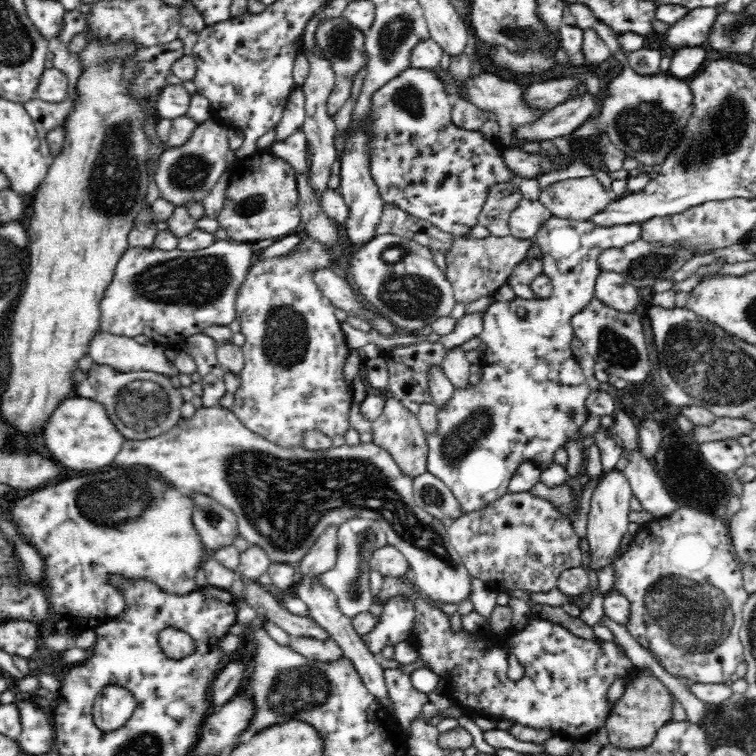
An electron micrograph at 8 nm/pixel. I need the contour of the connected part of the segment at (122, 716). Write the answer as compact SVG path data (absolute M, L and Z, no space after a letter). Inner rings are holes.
M108 685L98 692L93 700L92 719L102 733L111 733L126 728L137 702L132 691L118 685Z

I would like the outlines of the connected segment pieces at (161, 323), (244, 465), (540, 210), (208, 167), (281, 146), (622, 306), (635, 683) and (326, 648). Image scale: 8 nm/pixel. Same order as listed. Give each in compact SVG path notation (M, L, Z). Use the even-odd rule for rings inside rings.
M228 238L215 240L214 244L210 244L208 248L192 252L184 252L178 249L167 251L156 248L147 249L142 247L129 247L124 251L124 254L118 261L115 268L114 278L106 289L104 298L102 299L101 330L118 336L127 336L128 338L134 338L139 334L143 334L144 336L148 336L148 338L154 342L165 347L180 347L183 340L188 338L188 336L203 333L204 329L209 326L229 326L230 323L233 323L238 318L238 312L235 305L238 289L246 280L246 275L249 274L249 270L256 261L257 251L254 251L252 247L250 247L250 243L238 242Z
M221 406L213 407L201 407L196 409L193 416L189 419L181 417L181 419L172 428L168 429L160 436L149 439L134 439L127 438L122 445L122 450L116 455L116 462L118 466L132 466L143 465L150 469L157 470L160 476L164 480L174 484L176 488L179 488L182 492L202 493L206 496L212 496L216 498L216 502L232 510L237 517L239 524L239 532L244 540L248 541L249 545L262 548L271 563L288 563L296 565L302 558L308 553L308 550L314 545L314 542L320 538L320 534L330 526L330 524L342 525L348 520L354 520L354 517L362 517L363 520L372 520L379 524L382 531L386 534L387 544L394 546L410 563L411 577L414 578L414 582L420 590L422 590L427 600L432 603L438 603L443 605L445 603L455 603L458 605L461 601L468 598L470 594L470 580L471 575L465 568L461 557L458 555L450 540L448 540L448 530L446 524L436 519L432 514L425 512L421 506L418 506L414 500L413 495L413 477L408 476L399 466L396 460L394 460L393 453L388 452L385 448L374 444L372 441L368 443L360 443L358 446L349 446L345 443L343 446L330 446L330 448L306 448L305 446L282 446L280 444L274 444L274 441L260 436L256 432L252 432L249 428L246 428L242 421L232 412L230 408L224 408Z
M409 67L407 70L400 73L399 76L396 76L393 80L382 85L381 88L378 88L378 90L372 94L371 108L367 116L370 122L366 122L366 127L368 127L368 130L366 130L366 149L368 149L368 157L370 158L370 175L378 185L379 193L382 199L384 199L384 202L394 205L394 207L398 207L398 209L402 209L418 219L432 223L435 227L442 230L442 232L454 235L455 237L472 237L470 230L472 230L476 224L479 224L478 217L480 216L486 196L488 196L489 188L494 186L494 184L508 182L515 184L522 193L521 202L517 204L517 207L513 210L509 218L508 228L510 229L511 235L519 239L534 239L537 232L544 226L544 223L547 223L553 215L539 199L541 189L538 179L526 179L517 176L504 164L503 159L500 157L501 146L498 143L484 139L482 134L479 134L479 131L466 130L453 123L451 117L453 99L447 94L442 81L437 78L435 72L427 70L426 68Z
M215 119L202 121L181 147L168 148L161 154L160 168L154 177L160 197L169 200L175 206L185 206L193 201L203 202L227 170L229 162L226 154L230 150L228 126Z
M298 130L284 140L274 141L266 151L286 160L298 173L307 174L310 158L306 150L308 150L307 136L304 131Z
M599 271L594 282L595 297L608 307L624 313L641 308L641 298L636 289L618 272Z
M638 667L628 672L625 677L627 684L622 697L616 701L606 719L606 730L610 745L618 749L633 751L649 747L657 732L672 721L674 698L669 688L660 679L646 672L638 671Z
M296 636L290 638L288 646L310 660L330 662L340 659L343 656L340 646L332 638L326 639L320 641L313 636Z

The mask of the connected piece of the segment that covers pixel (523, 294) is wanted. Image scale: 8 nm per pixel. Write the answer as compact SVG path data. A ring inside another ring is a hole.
M534 243L530 250L528 251L527 257L520 262L520 264L517 264L514 268L511 274L509 275L509 284L511 284L511 287L513 288L513 291L515 292L515 296L519 299L526 299L526 300L538 300L542 299L539 298L539 296L530 288L530 285L532 284L532 281L537 277L540 276L543 273L543 261L540 260L542 256L541 248L539 247L538 243Z

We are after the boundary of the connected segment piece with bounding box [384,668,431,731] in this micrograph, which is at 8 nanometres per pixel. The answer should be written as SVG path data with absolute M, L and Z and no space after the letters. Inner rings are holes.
M386 668L384 678L391 700L402 708L402 715L398 715L395 719L408 731L412 718L422 712L422 706L431 701L431 697L418 691L412 685L410 675L404 674L400 669Z

